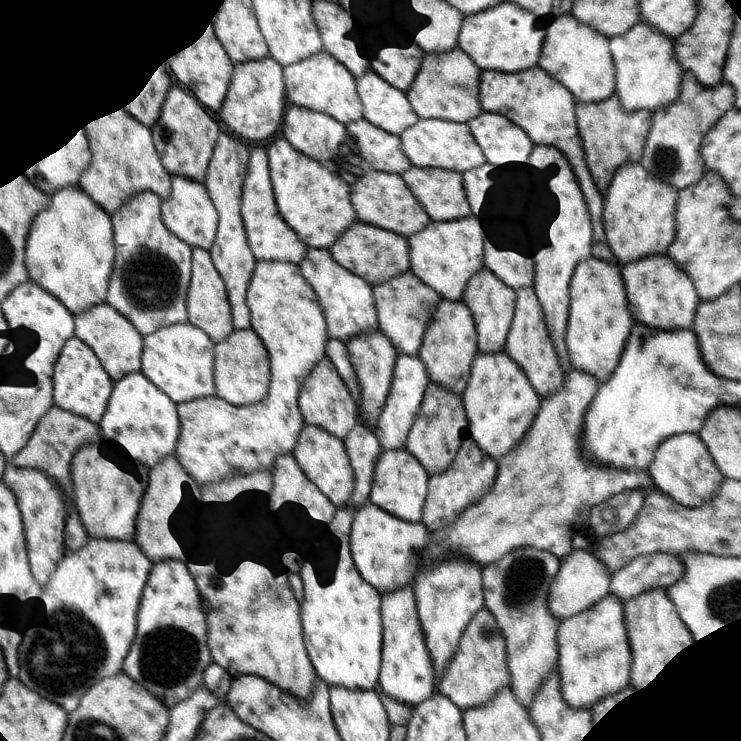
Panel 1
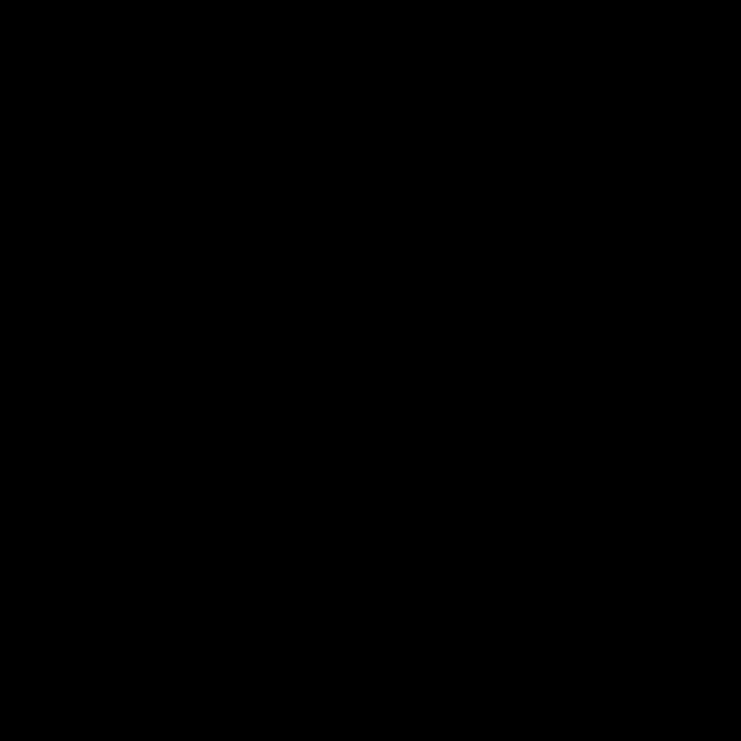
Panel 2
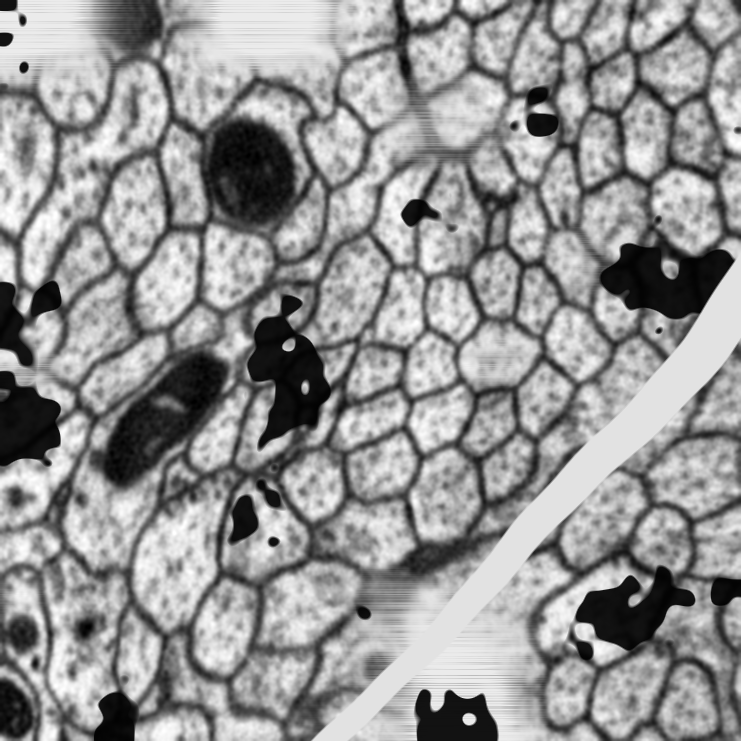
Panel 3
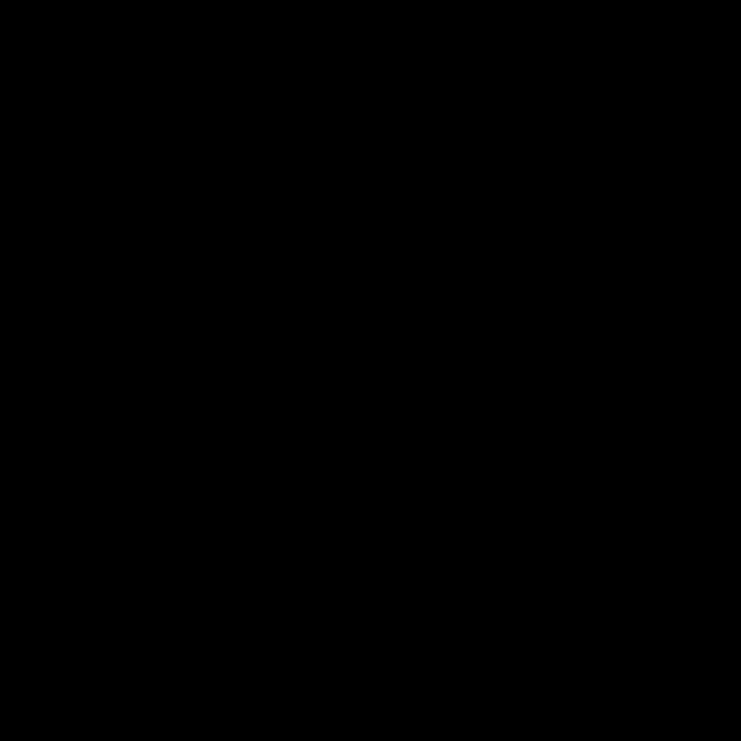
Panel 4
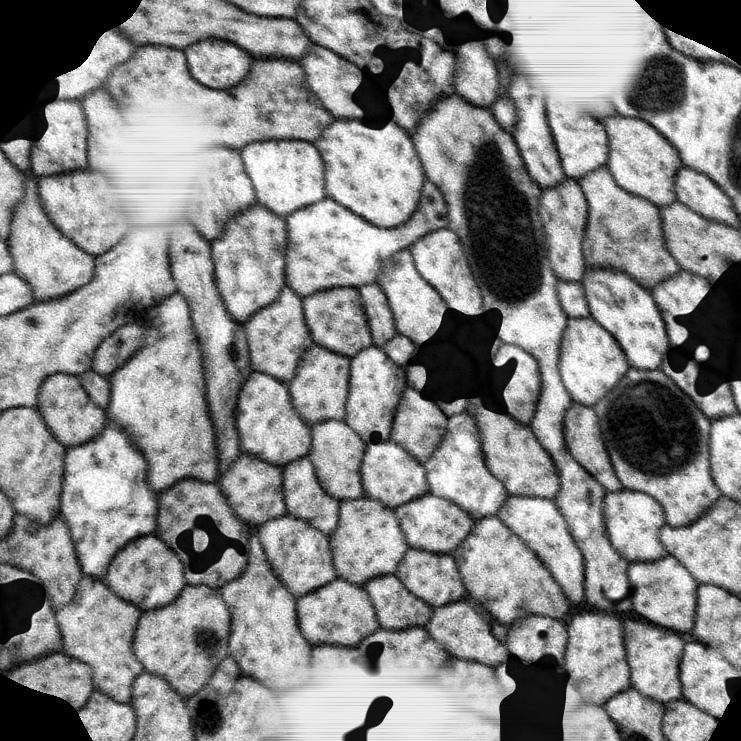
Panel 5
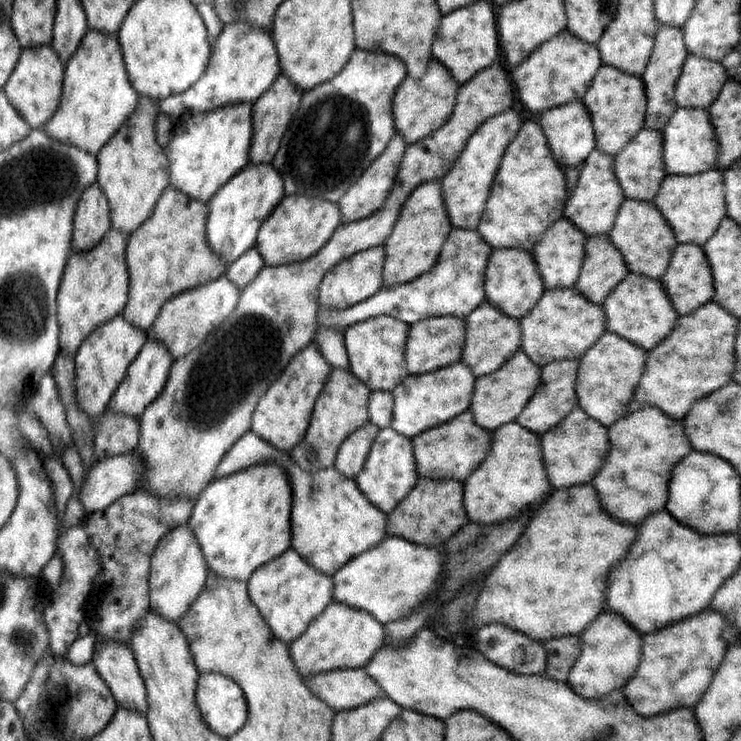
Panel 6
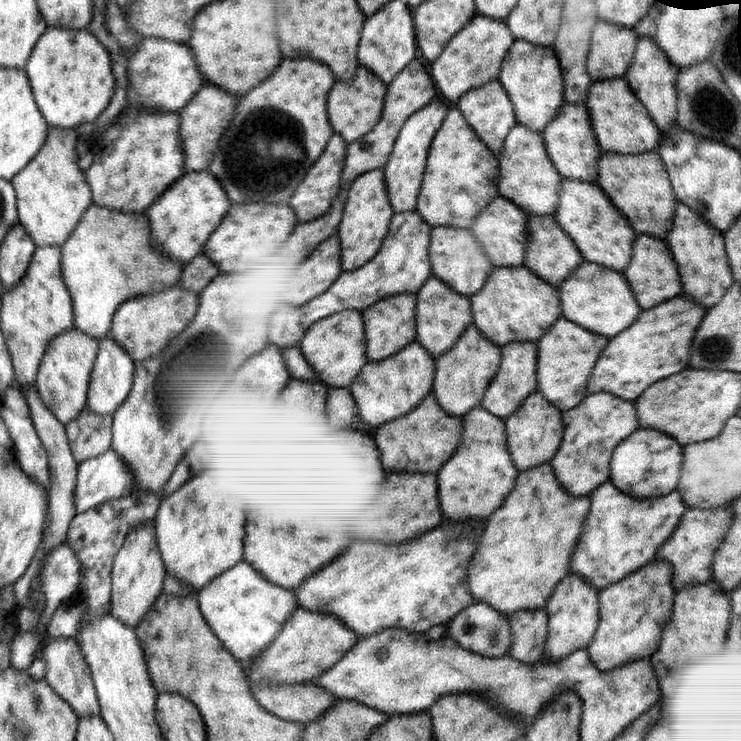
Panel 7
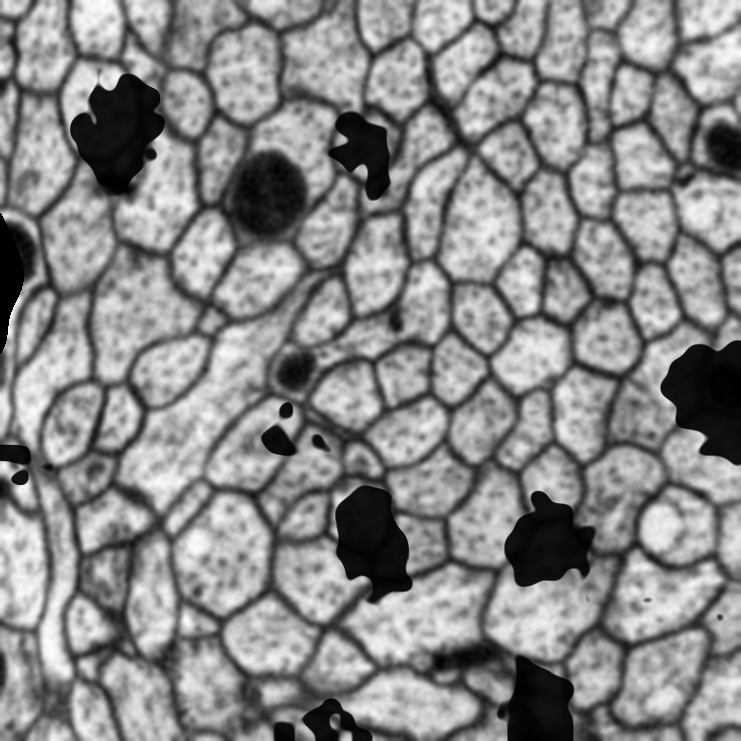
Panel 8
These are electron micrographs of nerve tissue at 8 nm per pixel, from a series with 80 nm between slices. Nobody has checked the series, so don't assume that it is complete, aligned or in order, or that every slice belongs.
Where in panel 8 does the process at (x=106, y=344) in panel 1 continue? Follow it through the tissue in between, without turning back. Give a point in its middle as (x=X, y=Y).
(x=220, y=152)

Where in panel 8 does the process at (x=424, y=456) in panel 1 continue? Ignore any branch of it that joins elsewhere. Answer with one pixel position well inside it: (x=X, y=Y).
(x=436, y=488)

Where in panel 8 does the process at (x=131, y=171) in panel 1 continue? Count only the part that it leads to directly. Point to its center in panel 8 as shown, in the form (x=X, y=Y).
(x=328, y=60)

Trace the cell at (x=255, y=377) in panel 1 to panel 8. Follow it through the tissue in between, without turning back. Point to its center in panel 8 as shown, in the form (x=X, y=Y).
(x=331, y=311)

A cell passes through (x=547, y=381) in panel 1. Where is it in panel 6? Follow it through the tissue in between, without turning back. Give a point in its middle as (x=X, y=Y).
(x=578, y=449)

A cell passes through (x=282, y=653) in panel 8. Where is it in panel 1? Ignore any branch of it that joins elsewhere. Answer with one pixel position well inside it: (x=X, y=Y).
(x=408, y=673)

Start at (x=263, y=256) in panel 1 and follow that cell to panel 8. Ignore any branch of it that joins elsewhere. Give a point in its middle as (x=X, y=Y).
(x=425, y=216)

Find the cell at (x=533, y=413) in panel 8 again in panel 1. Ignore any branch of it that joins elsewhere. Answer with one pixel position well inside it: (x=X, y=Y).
(x=493, y=304)

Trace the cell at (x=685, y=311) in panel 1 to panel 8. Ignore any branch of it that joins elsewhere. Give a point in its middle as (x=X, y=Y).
(x=679, y=527)

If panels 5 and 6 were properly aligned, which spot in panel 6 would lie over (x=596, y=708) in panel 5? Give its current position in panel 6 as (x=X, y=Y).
(x=599, y=56)

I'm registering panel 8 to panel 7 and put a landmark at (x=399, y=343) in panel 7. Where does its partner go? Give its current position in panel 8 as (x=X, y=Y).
(x=411, y=400)

